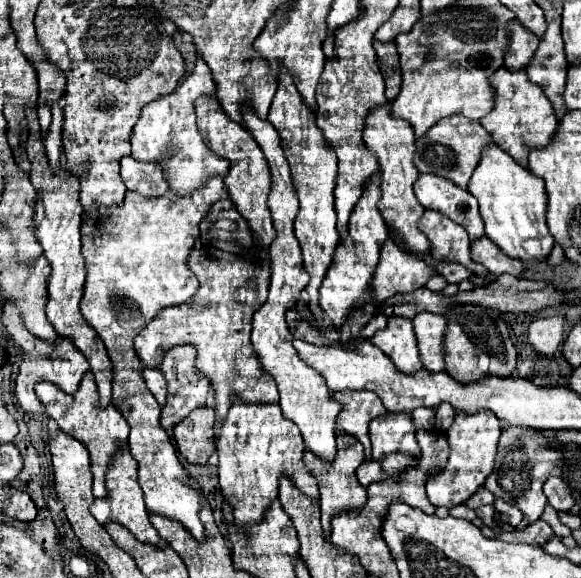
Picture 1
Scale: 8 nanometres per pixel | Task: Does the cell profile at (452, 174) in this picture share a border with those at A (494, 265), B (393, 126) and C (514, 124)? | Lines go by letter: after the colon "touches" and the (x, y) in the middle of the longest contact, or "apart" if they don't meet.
A: apart
B: touches (413, 157)
C: touches (486, 131)

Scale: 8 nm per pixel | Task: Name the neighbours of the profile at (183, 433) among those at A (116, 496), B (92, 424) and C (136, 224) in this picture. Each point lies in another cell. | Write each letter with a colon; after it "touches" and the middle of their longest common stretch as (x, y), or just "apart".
A: apart
B: apart
C: touches (175, 445)

